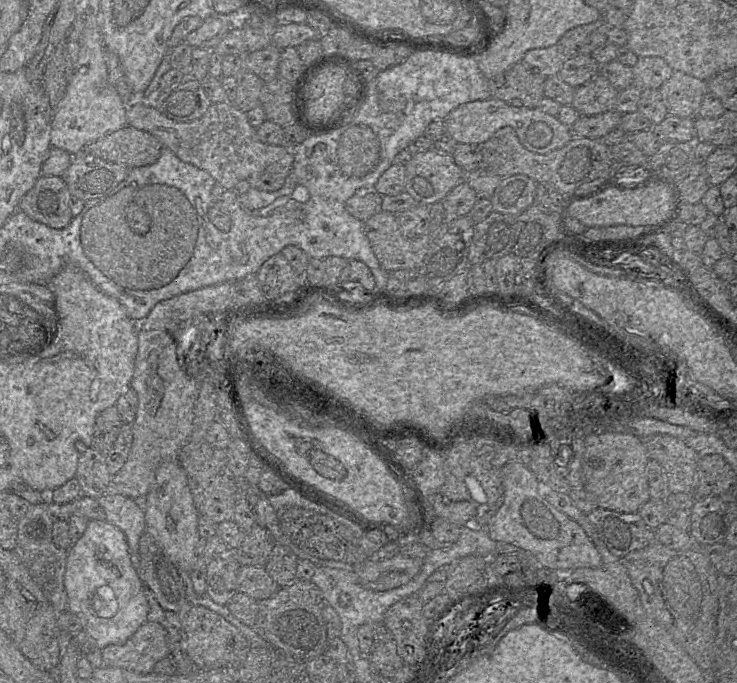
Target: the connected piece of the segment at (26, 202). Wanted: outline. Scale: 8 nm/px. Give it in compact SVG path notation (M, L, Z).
M41 175L20 200L17 210L51 228L63 229L73 218L70 209L71 198L63 177Z

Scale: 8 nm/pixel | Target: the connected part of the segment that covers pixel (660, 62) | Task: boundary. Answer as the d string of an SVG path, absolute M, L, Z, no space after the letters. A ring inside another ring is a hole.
M638 57L632 69L632 85L638 89L659 89L673 74L673 69L660 57Z

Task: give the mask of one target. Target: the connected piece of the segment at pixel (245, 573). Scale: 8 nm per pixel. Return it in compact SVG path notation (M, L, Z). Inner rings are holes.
M240 566L237 573L237 590L260 602L276 594L278 584L265 567Z

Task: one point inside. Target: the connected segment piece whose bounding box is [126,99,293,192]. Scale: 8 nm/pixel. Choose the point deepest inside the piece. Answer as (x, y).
(222, 142)

